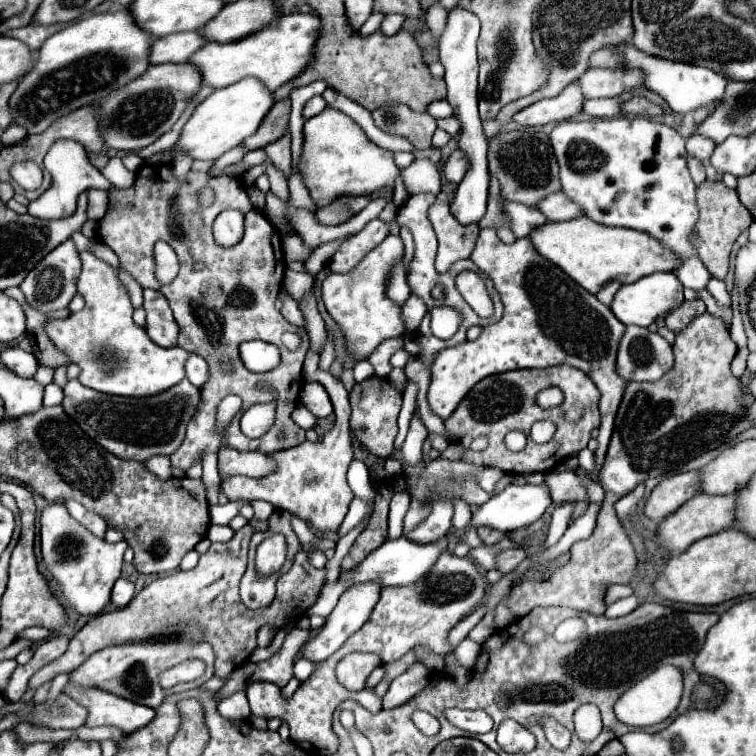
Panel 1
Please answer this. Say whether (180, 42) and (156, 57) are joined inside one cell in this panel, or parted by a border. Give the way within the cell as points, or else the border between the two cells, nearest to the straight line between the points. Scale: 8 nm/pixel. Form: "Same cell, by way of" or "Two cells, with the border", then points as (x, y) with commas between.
Same cell, by way of (168, 54)

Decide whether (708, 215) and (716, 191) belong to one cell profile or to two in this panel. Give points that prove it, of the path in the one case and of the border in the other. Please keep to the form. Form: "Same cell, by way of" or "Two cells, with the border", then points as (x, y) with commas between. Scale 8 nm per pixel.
Same cell, by way of (714, 204)

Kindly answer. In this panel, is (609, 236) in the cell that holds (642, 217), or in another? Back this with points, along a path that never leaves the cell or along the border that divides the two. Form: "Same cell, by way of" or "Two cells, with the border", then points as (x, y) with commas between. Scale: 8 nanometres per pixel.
Two cells, with the border (585, 216), (603, 225), (631, 228), (649, 233), (649, 235), (658, 239), (665, 247), (673, 250), (681, 258), (681, 266), (674, 273)

